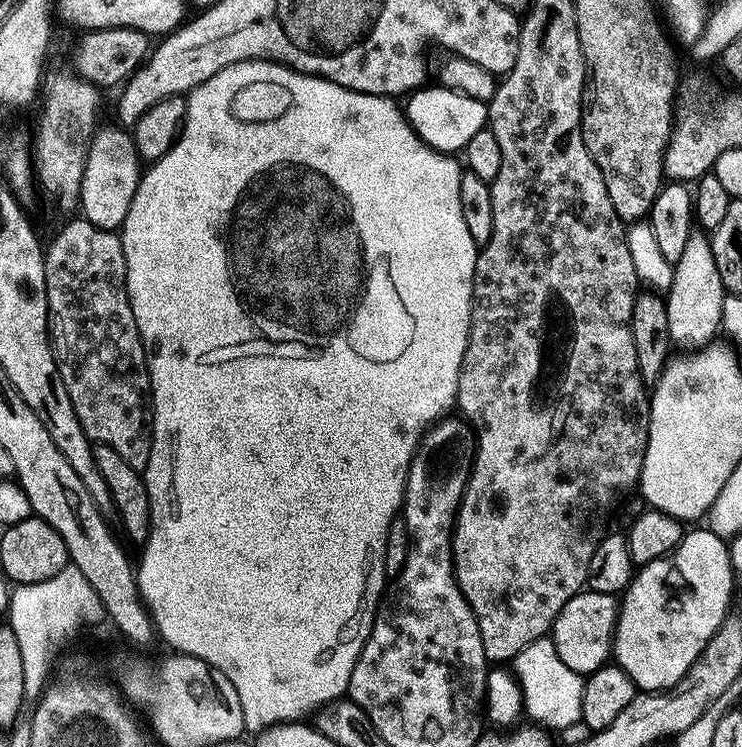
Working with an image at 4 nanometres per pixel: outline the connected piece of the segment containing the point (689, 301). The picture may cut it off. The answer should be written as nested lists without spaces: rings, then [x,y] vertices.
[[[703,230],[692,231],[690,242],[674,269],[673,284],[666,292],[671,343],[676,346],[681,344],[684,350],[703,349],[717,339],[716,331],[721,331],[726,299],[726,289],[718,270],[718,262],[714,258],[709,233]]]

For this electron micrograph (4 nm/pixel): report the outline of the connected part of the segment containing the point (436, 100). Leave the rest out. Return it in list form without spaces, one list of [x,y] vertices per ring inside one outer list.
[[[428,86],[419,92],[411,93],[407,101],[409,104],[406,104],[408,122],[412,129],[420,135],[420,139],[425,144],[429,144],[435,152],[463,153],[470,138],[474,138],[474,134],[488,128],[488,105],[485,101],[466,98],[443,86],[432,87]]]

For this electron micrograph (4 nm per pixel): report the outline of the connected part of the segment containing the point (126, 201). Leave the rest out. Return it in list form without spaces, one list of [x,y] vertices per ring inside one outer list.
[[[101,127],[92,137],[86,174],[82,178],[79,211],[83,219],[90,221],[94,226],[107,232],[119,233],[140,189],[142,161],[138,154],[135,135],[126,134],[123,127],[115,127]]]

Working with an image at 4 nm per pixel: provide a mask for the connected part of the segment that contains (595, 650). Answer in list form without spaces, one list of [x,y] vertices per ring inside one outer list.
[[[584,591],[571,599],[553,624],[552,639],[564,665],[583,678],[605,667],[615,649],[620,602],[615,596]]]

